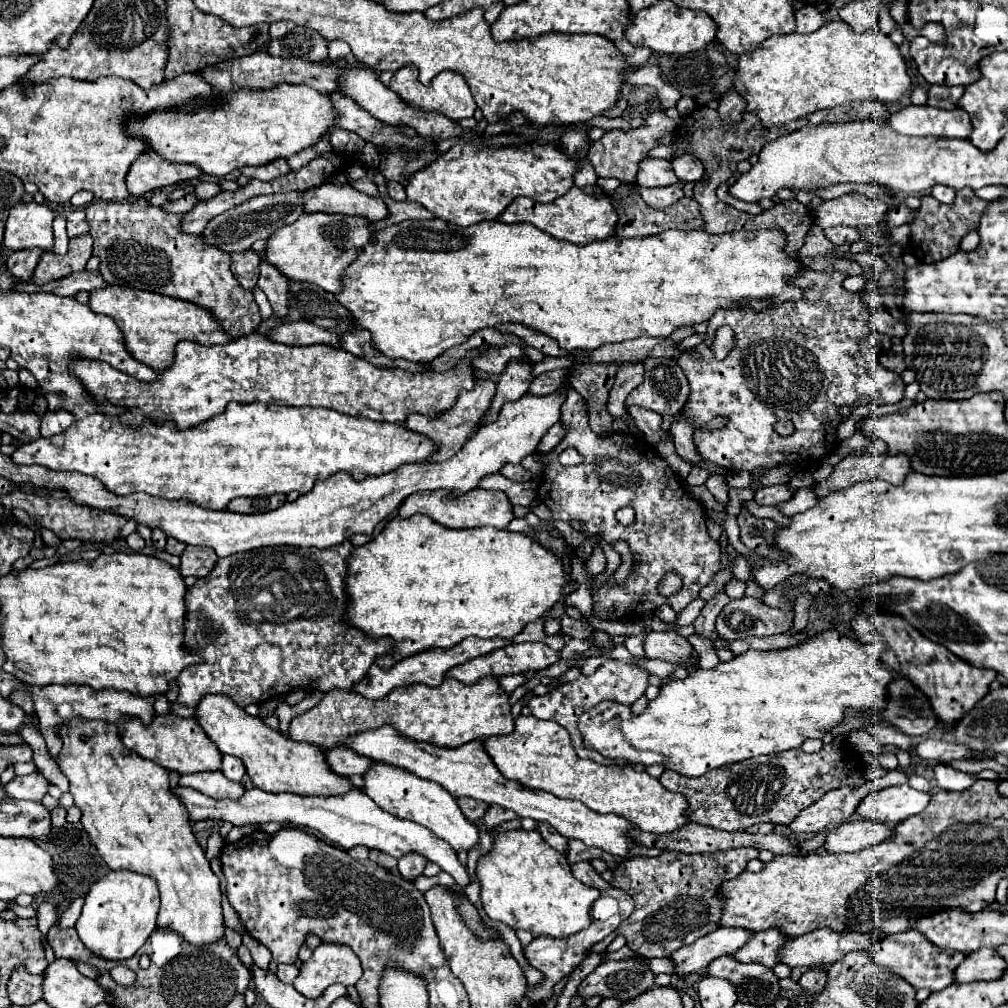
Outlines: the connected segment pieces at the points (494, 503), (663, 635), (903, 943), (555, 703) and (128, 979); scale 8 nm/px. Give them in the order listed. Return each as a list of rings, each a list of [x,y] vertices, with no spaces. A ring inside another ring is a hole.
[[[475,488],[459,496],[449,490],[435,490],[413,494],[411,498],[407,498],[407,502],[403,502],[403,508],[399,508],[399,516],[411,518],[413,514],[427,514],[445,528],[477,528],[477,526],[507,528],[507,524],[513,520],[513,504],[509,502],[505,492],[491,492],[483,488]]]
[[[649,632],[645,638],[647,658],[659,658],[685,668],[697,668],[697,662],[691,662],[693,654],[693,646],[677,632]]]
[[[899,932],[885,938],[877,948],[873,948],[873,956],[877,962],[885,964],[889,970],[895,970],[915,988],[929,988],[929,990],[943,990],[955,982],[955,968],[961,964],[965,954],[953,950],[939,950],[935,944],[927,942],[919,932]]]
[[[607,660],[605,664],[601,664],[597,668],[595,674],[591,674],[591,676],[579,676],[577,680],[567,682],[567,684],[555,688],[555,690],[551,690],[545,696],[533,696],[527,702],[527,706],[531,708],[531,714],[535,718],[549,718],[549,720],[561,724],[563,728],[567,728],[573,747],[581,758],[589,758],[589,760],[593,760],[597,764],[617,764],[617,766],[623,766],[627,762],[623,762],[623,760],[611,760],[611,758],[601,758],[599,752],[587,750],[583,746],[583,738],[579,736],[577,720],[579,720],[579,716],[583,712],[591,710],[593,706],[597,706],[603,700],[611,700],[611,702],[619,702],[623,706],[631,706],[639,696],[645,694],[647,686],[649,686],[649,672],[647,670],[643,670],[643,668],[635,666],[635,664],[627,664],[627,662],[619,662],[619,660]]]
[[[118,965],[111,971],[112,979],[121,986],[131,985],[136,978],[136,974],[124,965]]]

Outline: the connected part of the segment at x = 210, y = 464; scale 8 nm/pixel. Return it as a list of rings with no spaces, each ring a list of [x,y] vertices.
[[[231,402],[223,414],[195,426],[195,430],[171,430],[171,426],[143,426],[143,430],[131,430],[123,426],[117,418],[109,418],[113,426],[103,430],[101,424],[107,416],[97,412],[83,420],[73,422],[63,434],[53,438],[39,438],[27,446],[19,446],[11,458],[19,464],[39,464],[49,470],[75,470],[87,476],[99,478],[107,490],[127,496],[133,492],[145,492],[149,496],[159,496],[165,500],[187,500],[207,510],[223,510],[227,502],[237,496],[271,496],[271,494],[289,494],[297,490],[307,494],[313,484],[321,478],[329,478],[335,472],[347,470],[363,478],[365,474],[383,474],[395,470],[395,466],[425,462],[439,446],[407,430],[401,424],[375,422],[363,416],[345,416],[329,408],[289,408],[289,406],[271,406],[271,404],[237,404]]]

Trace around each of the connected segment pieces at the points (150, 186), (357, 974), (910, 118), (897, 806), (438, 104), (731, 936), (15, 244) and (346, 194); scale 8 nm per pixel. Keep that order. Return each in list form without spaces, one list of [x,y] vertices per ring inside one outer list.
[[[145,152],[133,162],[127,174],[127,188],[131,196],[139,198],[145,192],[179,184],[185,180],[193,180],[193,178],[199,178],[201,174],[203,172],[197,166],[167,162],[157,152]]]
[[[323,942],[313,950],[313,956],[299,966],[299,976],[293,980],[293,986],[297,992],[301,992],[307,998],[319,998],[325,992],[325,988],[329,988],[331,984],[353,986],[361,978],[361,972],[363,972],[361,962],[349,946]]]
[[[907,106],[887,118],[887,124],[909,136],[969,138],[971,120],[965,110],[935,110],[933,106]]]
[[[909,784],[887,788],[875,794],[869,794],[857,806],[857,814],[877,822],[899,824],[901,820],[919,814],[929,804],[929,794],[913,790]]]
[[[407,64],[407,66],[399,68],[393,74],[393,78],[389,82],[389,88],[393,92],[397,92],[407,104],[417,106],[421,110],[435,110],[439,114],[445,114],[451,120],[463,120],[463,118],[471,118],[473,116],[473,112],[475,112],[477,106],[475,106],[475,100],[471,96],[471,90],[469,90],[467,82],[463,82],[463,76],[461,74],[457,74],[457,72],[441,72],[427,86],[421,84],[417,76],[419,76],[417,66]]]
[[[719,928],[719,930],[699,938],[697,942],[675,950],[669,956],[671,962],[675,964],[673,974],[677,978],[685,978],[693,972],[705,970],[715,958],[731,956],[735,950],[739,950],[739,946],[743,946],[743,942],[747,942],[747,938],[751,938],[751,932],[747,932],[747,930]]]
[[[19,202],[9,210],[3,244],[9,250],[25,250],[25,248],[51,250],[53,218],[55,218],[55,212],[47,204]]]
[[[319,184],[305,192],[305,212],[327,212],[327,214],[347,214],[363,216],[369,222],[379,222],[389,218],[387,204],[381,196],[363,194],[349,184]]]

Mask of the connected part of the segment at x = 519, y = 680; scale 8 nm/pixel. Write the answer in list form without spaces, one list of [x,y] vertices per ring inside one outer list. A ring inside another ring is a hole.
[[[525,674],[503,676],[503,678],[501,678],[501,688],[503,688],[507,694],[511,694],[517,686],[521,686],[521,684],[525,684],[525,682],[527,682],[527,676],[525,676]]]

